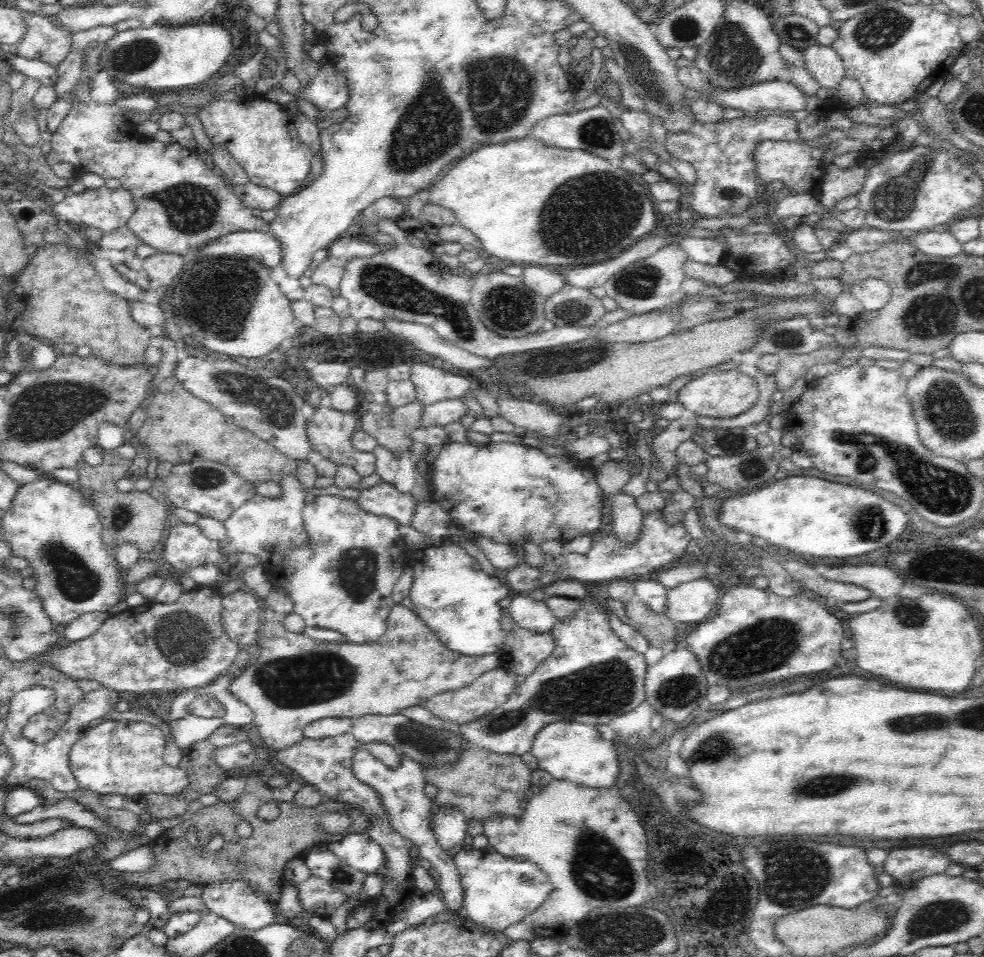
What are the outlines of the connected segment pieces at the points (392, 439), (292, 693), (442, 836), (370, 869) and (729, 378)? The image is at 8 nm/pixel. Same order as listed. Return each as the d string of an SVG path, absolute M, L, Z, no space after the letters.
M417 399L396 408L390 419L384 419L370 411L358 409L362 430L376 438L378 445L388 448L394 454L404 454L412 446L410 432L420 428L424 404Z
M261 603L264 614L259 626L258 652L244 673L235 678L230 691L252 709L253 722L260 734L258 738L262 738L274 752L296 746L303 739L303 728L311 722L326 717L351 719L365 714L388 716L400 713L404 708L418 706L436 694L466 688L499 666L497 653L466 655L448 648L438 639L438 633L428 627L414 609L400 603L391 608L387 616L387 629L382 636L366 644L324 644L314 642L314 639L304 634L288 632L283 619Z
M440 808L433 815L432 830L438 846L449 853L463 847L467 820L459 808Z
M366 834L346 835L340 842L333 841L328 846L339 860L366 876L380 873L387 864L380 844Z
M736 369L721 372L704 372L695 375L693 380L679 392L679 402L689 415L730 418L746 412L758 400L759 389L755 377L746 376Z

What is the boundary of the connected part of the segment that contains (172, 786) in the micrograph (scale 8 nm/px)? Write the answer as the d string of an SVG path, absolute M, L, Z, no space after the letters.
M104 719L98 725L88 727L84 734L74 743L70 750L70 769L80 787L101 795L120 795L130 798L145 798L148 794L178 796L182 794L190 779L182 768L170 768L164 764L164 753L169 737L160 728L146 722L128 721L125 719Z

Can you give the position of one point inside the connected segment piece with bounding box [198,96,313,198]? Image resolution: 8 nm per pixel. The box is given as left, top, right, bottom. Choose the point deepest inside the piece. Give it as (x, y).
(261, 137)

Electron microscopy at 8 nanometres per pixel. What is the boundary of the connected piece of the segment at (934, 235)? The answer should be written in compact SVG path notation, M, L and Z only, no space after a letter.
M945 229L911 234L911 242L922 254L948 258L961 252L961 244Z

